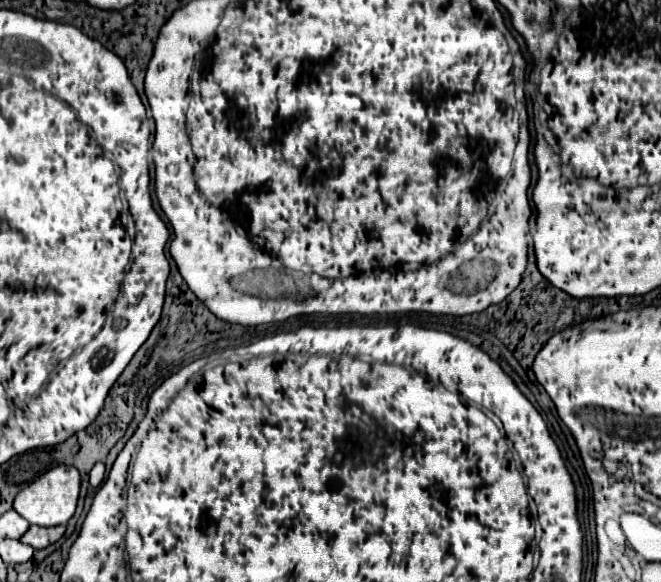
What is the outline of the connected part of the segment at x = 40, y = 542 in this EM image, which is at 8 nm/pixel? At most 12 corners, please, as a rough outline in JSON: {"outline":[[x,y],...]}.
{"outline":[[38,527],[22,535],[22,543],[44,549],[64,535],[66,527]]}

